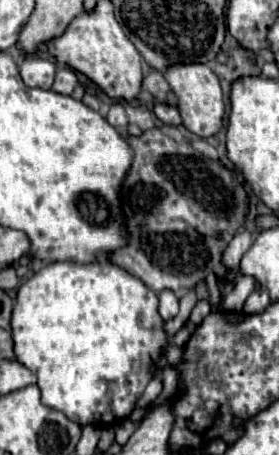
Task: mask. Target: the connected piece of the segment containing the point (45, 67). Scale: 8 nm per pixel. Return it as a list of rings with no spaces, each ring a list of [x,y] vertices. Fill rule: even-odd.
[[[36,56],[26,58],[18,66],[18,70],[20,70],[20,76],[22,76],[26,86],[30,86],[30,88],[46,88],[46,90],[52,86],[54,74],[56,74],[54,62],[44,60],[44,58],[36,58]]]

